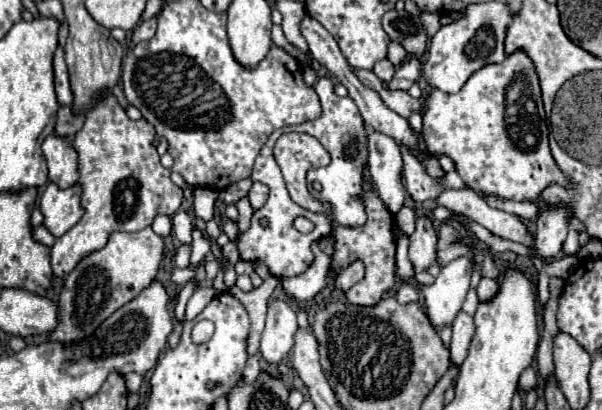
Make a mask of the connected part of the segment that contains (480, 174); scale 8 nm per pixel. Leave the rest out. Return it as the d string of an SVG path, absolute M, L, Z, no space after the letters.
M513 52L499 64L479 68L479 72L471 74L467 84L457 94L445 94L439 92L439 88L431 88L423 104L423 136L429 154L449 156L455 162L459 176L473 190L497 194L499 198L507 200L537 200L545 186L553 182L567 184L549 150L549 130L541 100L539 76L535 72L535 64L531 64L531 58L525 52Z

